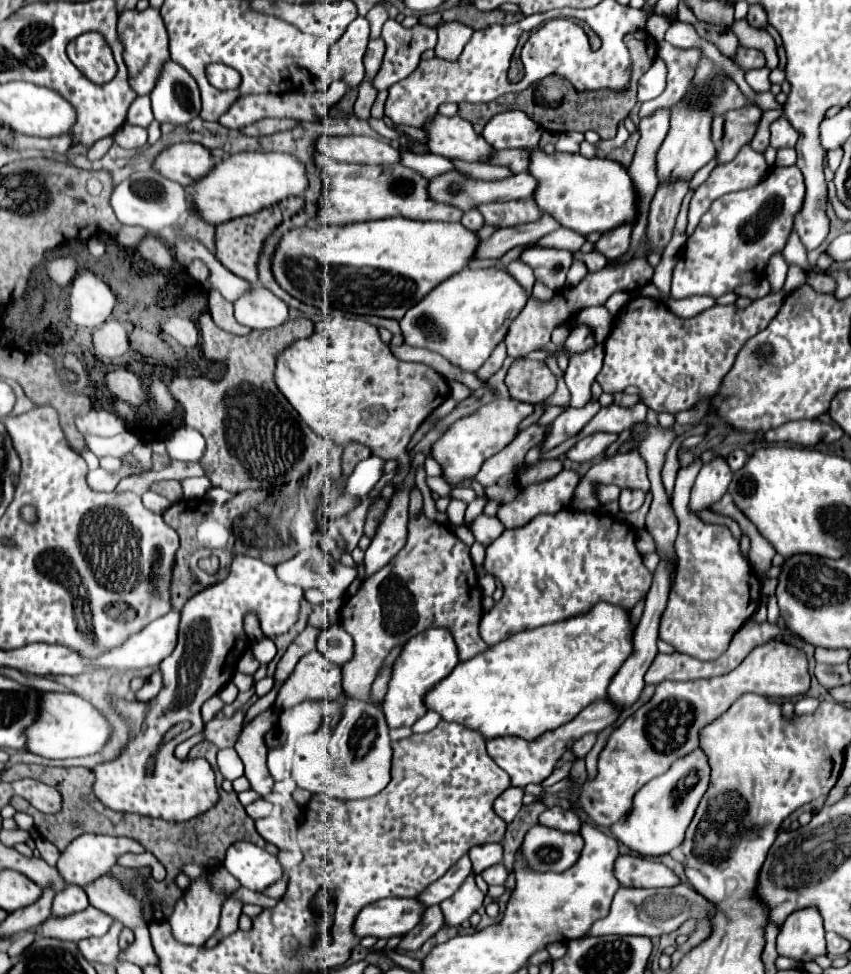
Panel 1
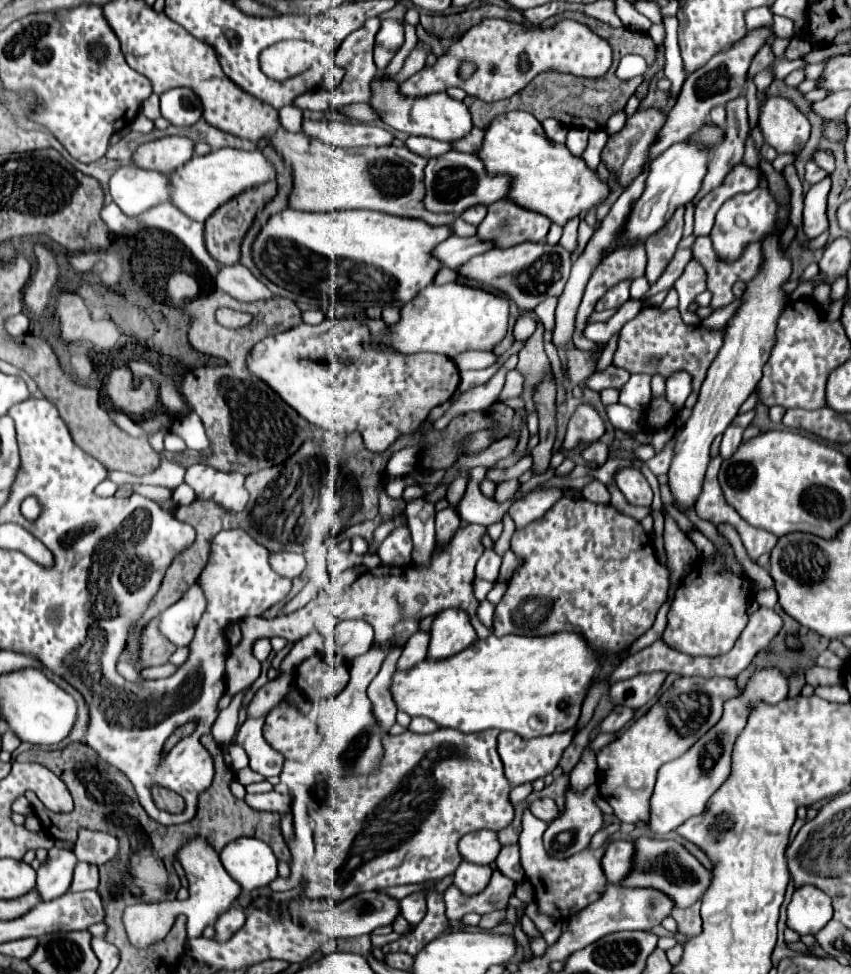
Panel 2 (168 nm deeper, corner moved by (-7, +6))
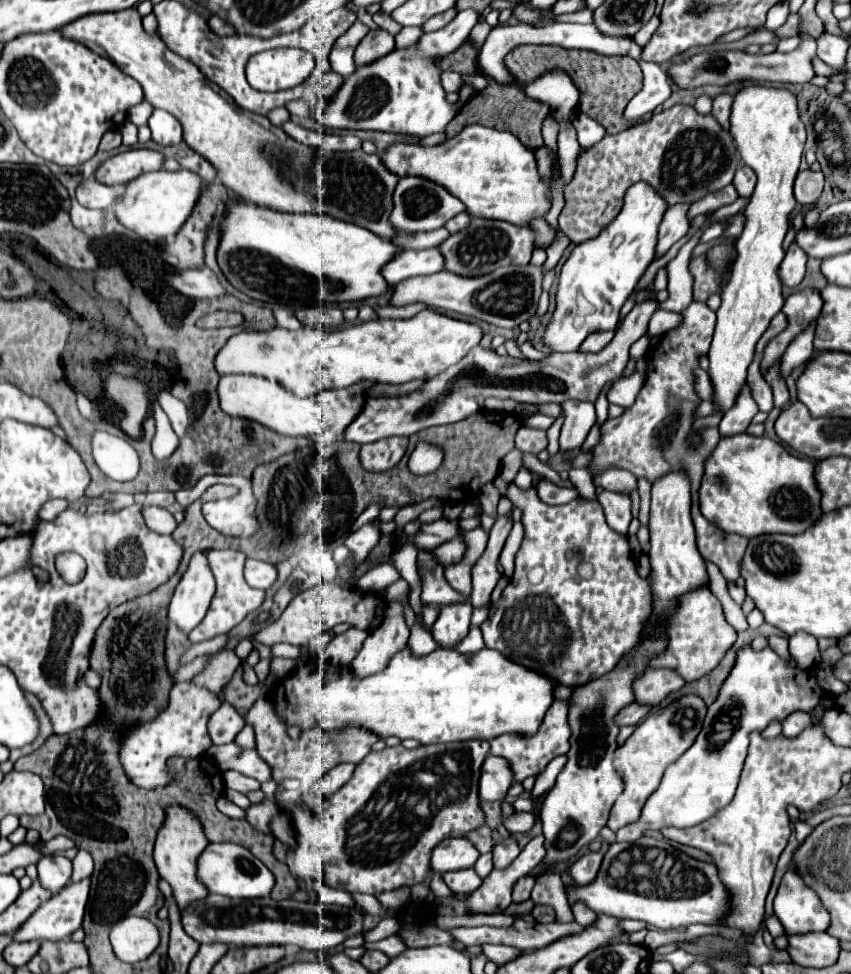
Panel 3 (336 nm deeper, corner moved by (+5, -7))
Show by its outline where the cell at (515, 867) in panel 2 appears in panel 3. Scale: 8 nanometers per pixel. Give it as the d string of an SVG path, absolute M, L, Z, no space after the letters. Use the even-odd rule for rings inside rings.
M513 836L505 838L501 844L497 844L497 846L493 848L493 864L495 864L495 868L505 868L505 866L509 866L509 862L515 860L519 852L521 852L521 850L519 850L519 846L517 846L517 840L515 840Z

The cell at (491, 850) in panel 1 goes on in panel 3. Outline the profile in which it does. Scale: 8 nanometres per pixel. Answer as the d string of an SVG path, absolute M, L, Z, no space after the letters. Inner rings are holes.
M445 838L431 852L433 872L451 872L461 868L471 868L479 858L477 848L467 838Z

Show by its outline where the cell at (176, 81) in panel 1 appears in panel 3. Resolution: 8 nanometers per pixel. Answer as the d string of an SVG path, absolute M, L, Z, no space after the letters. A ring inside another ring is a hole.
M155 110L149 118L149 128L153 134L151 138L161 146L175 146L183 140L183 128L179 120L167 110Z

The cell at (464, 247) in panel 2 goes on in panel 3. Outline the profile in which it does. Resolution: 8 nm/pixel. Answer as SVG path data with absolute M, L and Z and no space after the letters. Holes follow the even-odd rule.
M437 248L429 250L403 250L397 252L383 268L381 276L389 286L395 286L397 282L411 278L411 276L425 276L433 272L441 272L441 252Z

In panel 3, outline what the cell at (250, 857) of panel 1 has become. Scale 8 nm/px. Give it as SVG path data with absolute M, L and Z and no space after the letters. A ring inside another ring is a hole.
M209 844L197 860L197 880L213 894L229 898L263 898L271 894L275 878L271 870L239 844Z

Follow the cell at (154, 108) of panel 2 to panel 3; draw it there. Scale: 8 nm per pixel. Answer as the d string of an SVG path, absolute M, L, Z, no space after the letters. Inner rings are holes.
M143 100L141 104L137 104L137 106L133 106L131 110L129 110L129 120L135 124L135 126L143 126L143 124L147 124L147 120L149 120L149 116L153 114L153 106L147 102L147 100Z

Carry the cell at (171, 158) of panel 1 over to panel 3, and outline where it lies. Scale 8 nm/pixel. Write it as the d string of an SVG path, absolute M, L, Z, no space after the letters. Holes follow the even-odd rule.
M127 150L107 158L97 170L95 178L105 186L123 186L143 172L161 170L163 156L155 150Z

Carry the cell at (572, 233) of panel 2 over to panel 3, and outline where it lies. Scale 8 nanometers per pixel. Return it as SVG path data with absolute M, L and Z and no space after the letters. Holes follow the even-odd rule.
M571 122L559 124L559 136L557 136L557 152L561 156L561 174L563 182L567 184L575 174L575 158L579 154L581 146L577 142L577 132Z

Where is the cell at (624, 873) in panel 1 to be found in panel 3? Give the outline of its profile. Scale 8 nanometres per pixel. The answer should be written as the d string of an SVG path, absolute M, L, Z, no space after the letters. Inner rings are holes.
M589 852L579 856L575 862L571 862L567 866L567 874L577 882L577 884L585 884L591 882L597 876L597 866L601 866L601 858L603 852Z

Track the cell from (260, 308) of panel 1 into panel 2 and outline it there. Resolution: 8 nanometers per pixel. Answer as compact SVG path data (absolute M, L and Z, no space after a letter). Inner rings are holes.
M229 265L223 267L221 275L217 275L217 285L225 293L229 293L233 299L243 303L255 303L255 301L269 301L277 295L271 293L245 265Z

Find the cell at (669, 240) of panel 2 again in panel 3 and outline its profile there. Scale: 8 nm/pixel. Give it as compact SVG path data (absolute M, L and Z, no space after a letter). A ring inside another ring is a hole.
M653 300L639 302L617 328L615 338L605 346L601 352L571 352L571 354L549 354L539 362L519 360L513 356L499 356L493 350L485 350L475 346L461 362L449 366L439 376L425 382L423 388L395 398L369 398L357 418L345 428L341 434L343 440L349 442L377 442L381 438L391 436L411 436L431 426L453 424L465 420L467 416L475 414L483 408L483 402L491 396L495 398L511 398L515 402L529 402L529 404L545 404L545 402L563 402L569 398L595 402L601 388L609 380L621 378L627 362L629 362L629 348L635 340L647 334L647 324L651 314L657 310Z

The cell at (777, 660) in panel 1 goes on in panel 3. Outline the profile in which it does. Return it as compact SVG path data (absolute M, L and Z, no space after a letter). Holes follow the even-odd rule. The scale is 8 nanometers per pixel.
M683 696L675 702L671 702L667 708L663 708L657 714L649 714L639 726L637 730L627 738L627 742L623 746L617 748L617 758L619 758L619 770L625 778L625 790L621 794L621 798L615 802L611 814L609 814L609 822L607 826L617 832L619 828L635 822L641 814L643 804L647 802L647 798L659 788L661 778L665 768L675 762L687 748L691 748L691 744L695 742L703 718L705 718L705 702L699 696Z

